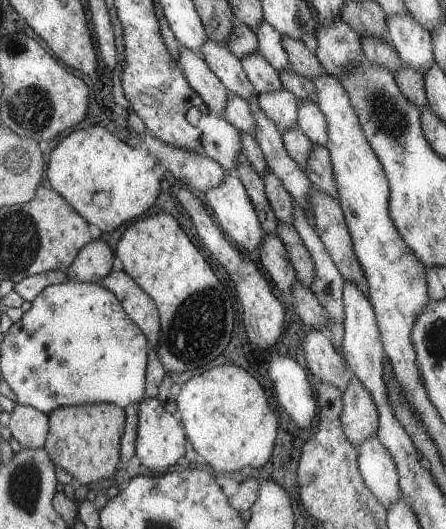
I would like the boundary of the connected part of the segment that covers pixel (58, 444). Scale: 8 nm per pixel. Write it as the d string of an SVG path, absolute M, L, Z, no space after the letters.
M114 404L58 407L49 413L49 430L43 448L57 468L88 485L110 479L121 468L120 440L124 427L125 411Z

